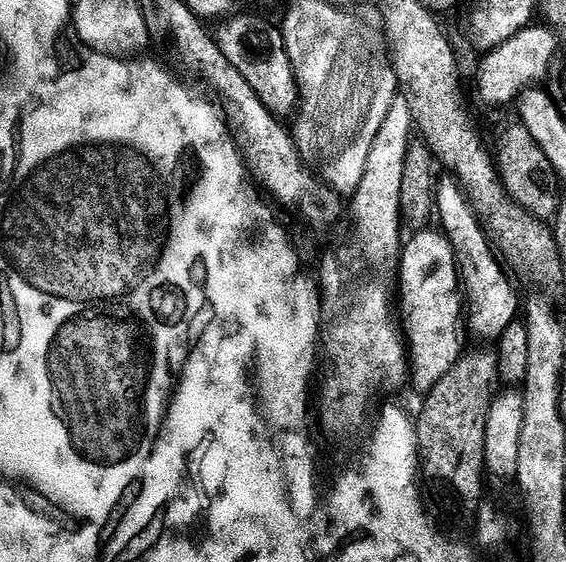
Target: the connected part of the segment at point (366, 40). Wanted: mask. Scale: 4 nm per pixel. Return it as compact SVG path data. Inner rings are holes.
M283 19L279 30L285 38L287 57L291 57L291 65L295 69L295 77L300 93L299 118L301 117L301 123L298 131L295 131L294 134L299 151L298 156L306 163L323 163L323 170L326 172L327 178L331 179L331 187L334 191L338 192L342 197L351 197L362 183L367 158L374 147L375 137L378 136L379 129L382 128L383 120L387 117L388 110L391 109L394 97L399 93L398 79L393 71L390 44L387 43L384 47L381 47L381 39L377 39L377 31L373 31L373 27L337 27L337 31L341 31L341 39L337 39L337 43L333 42L333 23L329 23L329 35L321 35L321 31L317 31L317 23L305 23L305 19Z

